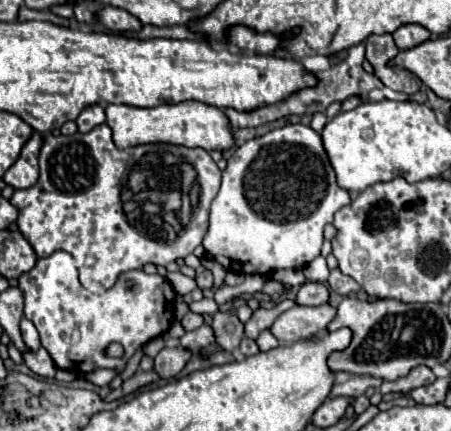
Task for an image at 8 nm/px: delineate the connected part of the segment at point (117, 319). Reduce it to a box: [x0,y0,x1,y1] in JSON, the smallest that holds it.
[18,251,176,375]

